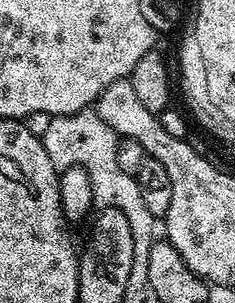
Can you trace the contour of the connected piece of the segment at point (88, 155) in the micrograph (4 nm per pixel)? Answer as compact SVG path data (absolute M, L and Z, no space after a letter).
M92 108L79 110L76 114L58 114L49 117L47 122L48 127L42 130L42 141L46 156L50 156L50 164L54 164L57 172L79 166L90 180L93 203L103 209L118 208L118 212L126 216L130 232L134 236L134 264L130 268L130 276L133 280L143 280L146 276L146 264L150 260L150 248L158 238L158 219L154 212L146 209L135 177L122 172L118 165L118 136L110 128L110 124L99 118Z

